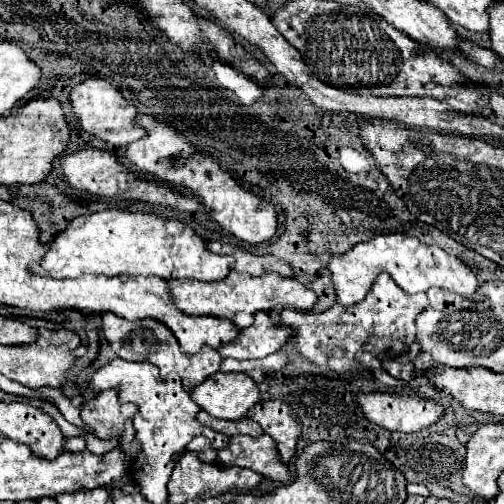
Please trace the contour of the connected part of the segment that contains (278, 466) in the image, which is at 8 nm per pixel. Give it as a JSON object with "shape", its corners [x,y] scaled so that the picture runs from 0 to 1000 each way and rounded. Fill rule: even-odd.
{"shape":[[[470,863],[454,871],[450,887],[431,895],[431,919],[450,927],[466,923],[502,931],[506,938],[550,958],[573,954],[573,927],[558,919],[546,875],[534,863],[518,867]]]}

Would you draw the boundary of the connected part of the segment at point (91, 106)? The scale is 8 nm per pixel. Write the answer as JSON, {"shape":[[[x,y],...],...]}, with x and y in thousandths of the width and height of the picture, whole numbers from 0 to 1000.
{"shape":[[[173,157],[157,165],[149,177],[141,177],[137,204],[157,240],[161,260],[173,260],[177,268],[208,280],[220,292],[248,292],[288,268],[288,260],[268,244],[268,228],[272,228],[268,212],[252,196],[244,196],[244,188],[212,161]]]}

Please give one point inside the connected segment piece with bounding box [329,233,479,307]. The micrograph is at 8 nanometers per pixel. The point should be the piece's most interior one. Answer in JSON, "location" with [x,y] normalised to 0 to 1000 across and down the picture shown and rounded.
{"location":[823,530]}

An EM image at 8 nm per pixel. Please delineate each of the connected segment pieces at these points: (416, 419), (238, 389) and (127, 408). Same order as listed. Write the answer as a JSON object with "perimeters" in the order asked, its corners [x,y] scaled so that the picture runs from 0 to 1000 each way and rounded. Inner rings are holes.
{"perimeters":[[[[716,780],[704,796],[732,835],[772,855],[800,859],[823,859],[831,851],[843,851],[855,839],[863,839],[879,819],[879,808],[863,796],[827,788]]],[[[423,740],[379,776],[379,792],[419,827],[470,835],[518,792],[490,740]]],[[[204,776],[161,808],[161,835],[185,851],[196,871],[240,871],[248,835],[268,827],[268,804],[244,804],[232,796],[228,776]]]]}

